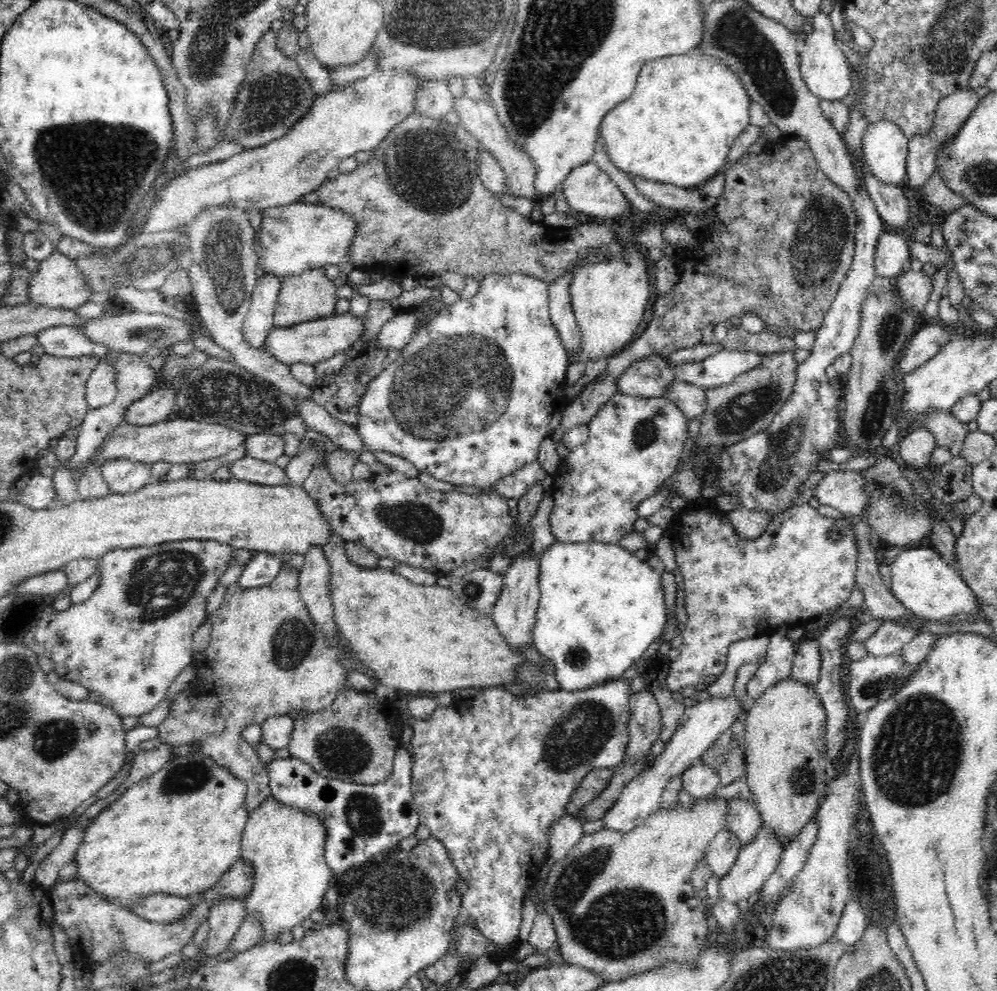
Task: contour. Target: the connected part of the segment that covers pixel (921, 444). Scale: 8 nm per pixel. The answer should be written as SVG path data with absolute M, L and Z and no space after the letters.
M918 424L903 434L898 448L906 466L928 467L932 451L937 446L935 436L924 426Z

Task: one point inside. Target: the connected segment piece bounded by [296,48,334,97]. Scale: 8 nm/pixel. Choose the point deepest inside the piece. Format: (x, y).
(318, 76)

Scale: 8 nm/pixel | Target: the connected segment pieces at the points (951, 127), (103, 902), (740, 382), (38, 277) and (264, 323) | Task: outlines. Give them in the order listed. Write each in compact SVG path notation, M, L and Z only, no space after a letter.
M972 88L962 89L941 98L933 126L933 135L937 144L953 139L962 123L973 113L980 99L981 96Z
M238 859L216 882L212 888L200 896L193 898L190 912L170 924L155 923L138 916L132 909L117 902L100 898L85 882L77 877L70 880L57 880L49 890L51 903L54 907L54 923L61 926L68 937L68 945L77 963L81 963L90 971L101 966L116 952L123 950L133 960L158 961L172 952L178 952L193 938L196 928L207 920L210 907L222 897L238 897L244 899L253 889L253 868Z
M794 349L777 353L764 353L762 362L757 367L739 374L732 382L728 382L724 386L706 389L707 406L704 414L700 417L701 429L694 441L698 444L700 450L703 451L709 447L717 448L719 452L727 446L742 442L746 437L764 430L772 422L774 416L780 412L782 405L790 398L796 382L798 365L794 357Z
M55 251L29 278L29 302L46 308L76 309L92 294L74 260Z
M275 274L261 275L253 288L251 305L243 323L246 344L266 352L266 337L275 328L273 319L281 282L282 278Z

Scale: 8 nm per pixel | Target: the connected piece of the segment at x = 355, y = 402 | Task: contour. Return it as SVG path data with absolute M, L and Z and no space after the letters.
M362 338L358 339L349 349L313 365L315 380L309 386L311 398L322 405L336 420L355 426L359 419L361 396L365 395L369 382L384 370L386 356L386 349L378 347L377 339L370 338L368 342L364 342Z

